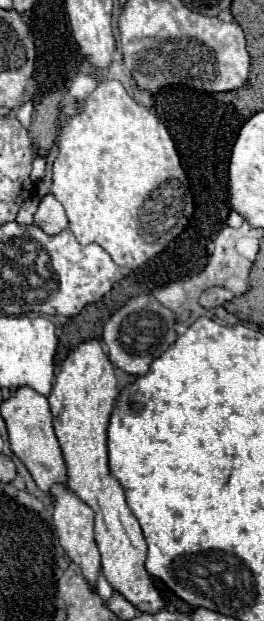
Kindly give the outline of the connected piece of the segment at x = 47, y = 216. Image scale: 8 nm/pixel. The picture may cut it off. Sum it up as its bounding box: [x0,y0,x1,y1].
[35,194,67,236]

